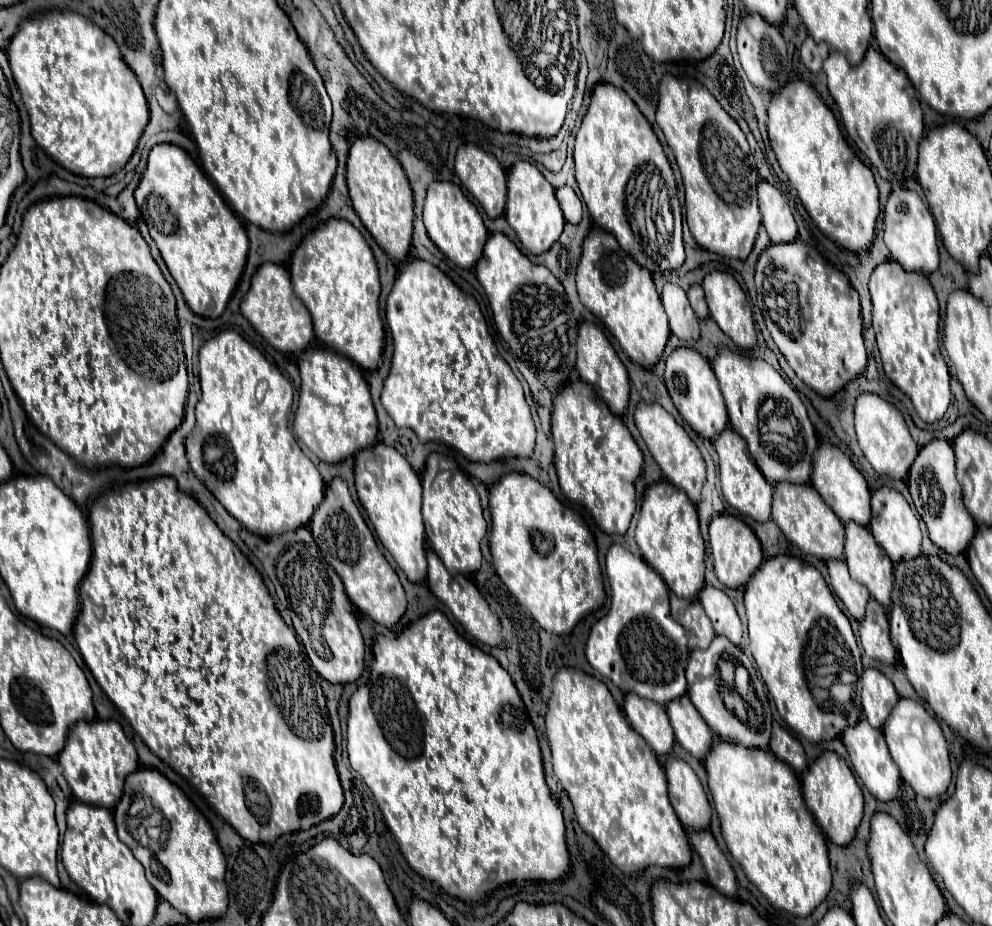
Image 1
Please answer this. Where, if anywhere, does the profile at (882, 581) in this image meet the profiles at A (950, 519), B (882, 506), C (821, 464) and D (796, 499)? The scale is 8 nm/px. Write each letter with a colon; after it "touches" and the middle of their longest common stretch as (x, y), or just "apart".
A: apart
B: touches (880, 545)
C: touches (857, 522)
D: touches (843, 540)

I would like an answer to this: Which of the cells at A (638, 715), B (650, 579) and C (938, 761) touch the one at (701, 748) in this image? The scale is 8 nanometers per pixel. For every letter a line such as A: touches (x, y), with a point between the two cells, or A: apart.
A: touches (669, 722)
B: touches (675, 697)
C: apart

